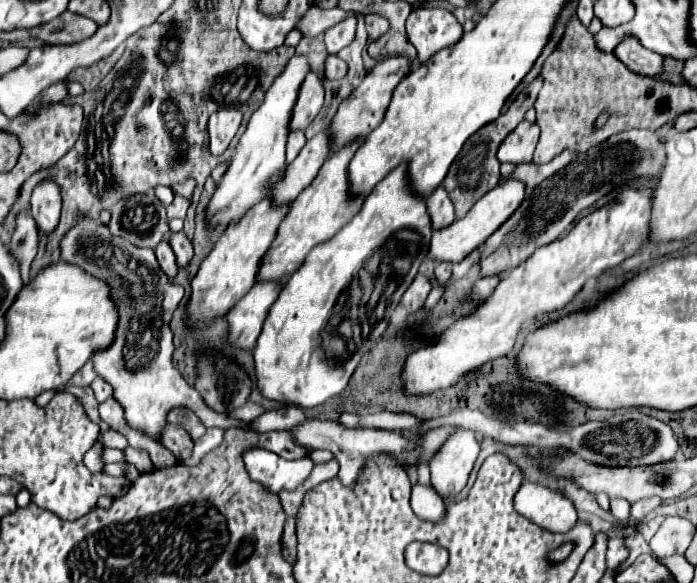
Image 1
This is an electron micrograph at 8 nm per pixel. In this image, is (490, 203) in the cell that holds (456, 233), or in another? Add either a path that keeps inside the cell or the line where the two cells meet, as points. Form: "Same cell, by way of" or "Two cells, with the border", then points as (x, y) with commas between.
Same cell, by way of (472, 221)

